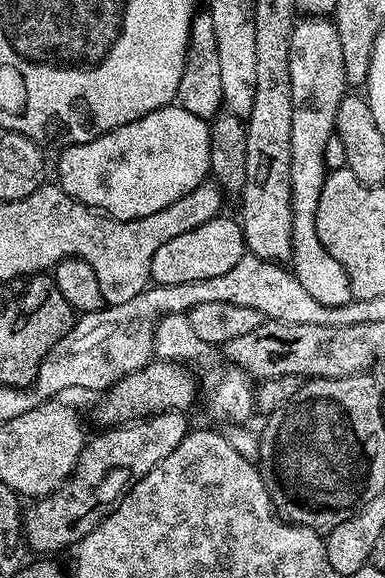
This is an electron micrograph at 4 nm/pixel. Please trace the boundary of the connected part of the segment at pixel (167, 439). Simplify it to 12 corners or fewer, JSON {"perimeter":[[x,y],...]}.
{"perimeter":[[186,412],[91,435],[25,509],[38,552],[77,546],[184,442]]}

